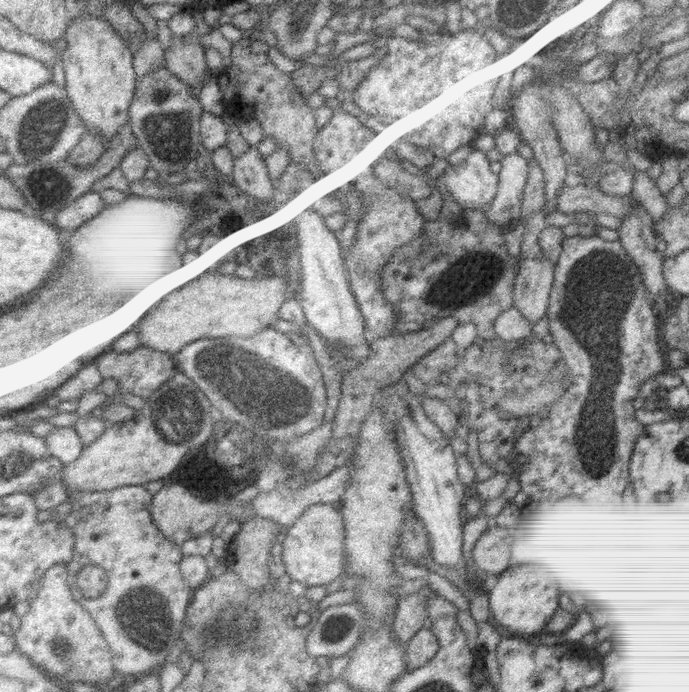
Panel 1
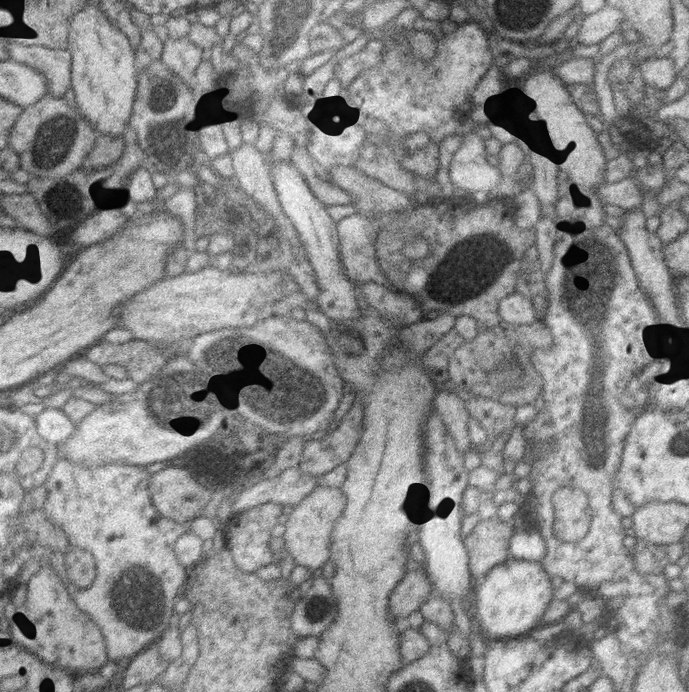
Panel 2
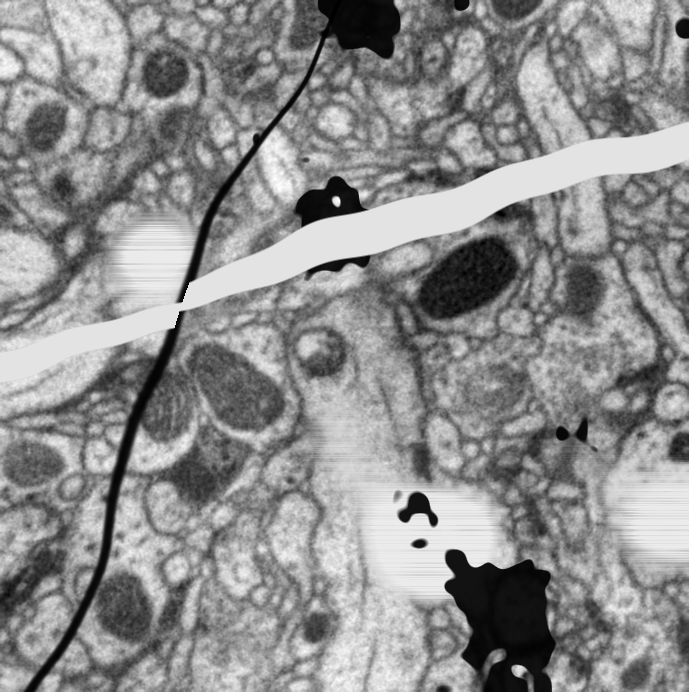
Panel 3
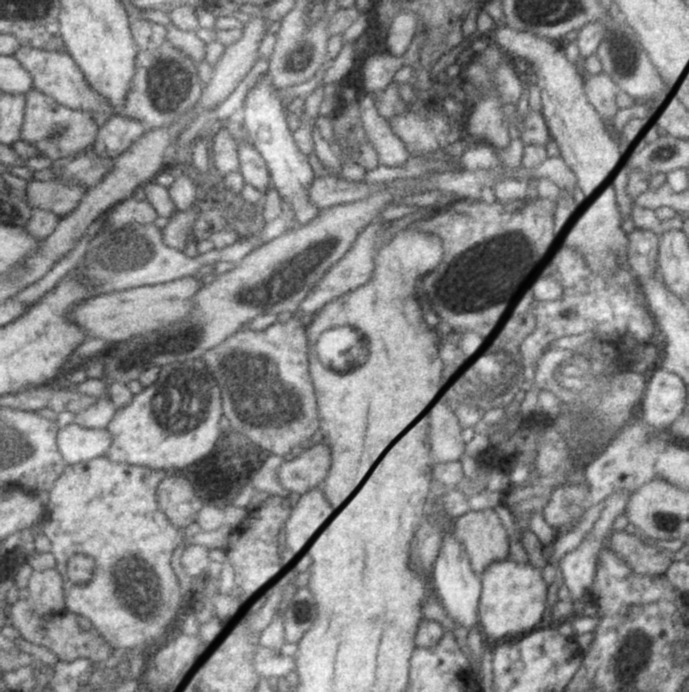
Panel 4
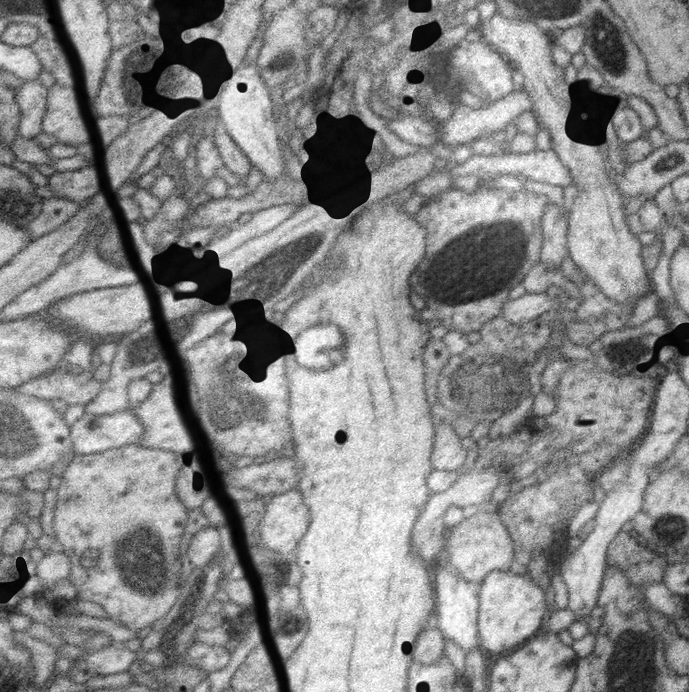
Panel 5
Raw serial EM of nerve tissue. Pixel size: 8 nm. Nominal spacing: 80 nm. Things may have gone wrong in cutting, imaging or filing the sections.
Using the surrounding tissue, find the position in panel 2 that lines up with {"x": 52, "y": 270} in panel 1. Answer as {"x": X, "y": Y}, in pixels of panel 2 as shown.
{"x": 58, "y": 287}

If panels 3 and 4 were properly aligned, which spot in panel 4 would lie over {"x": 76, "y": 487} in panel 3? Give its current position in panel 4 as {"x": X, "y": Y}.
{"x": 52, "y": 471}

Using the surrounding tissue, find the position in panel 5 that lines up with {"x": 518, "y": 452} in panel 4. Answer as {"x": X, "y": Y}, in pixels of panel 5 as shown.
{"x": 520, "y": 460}

